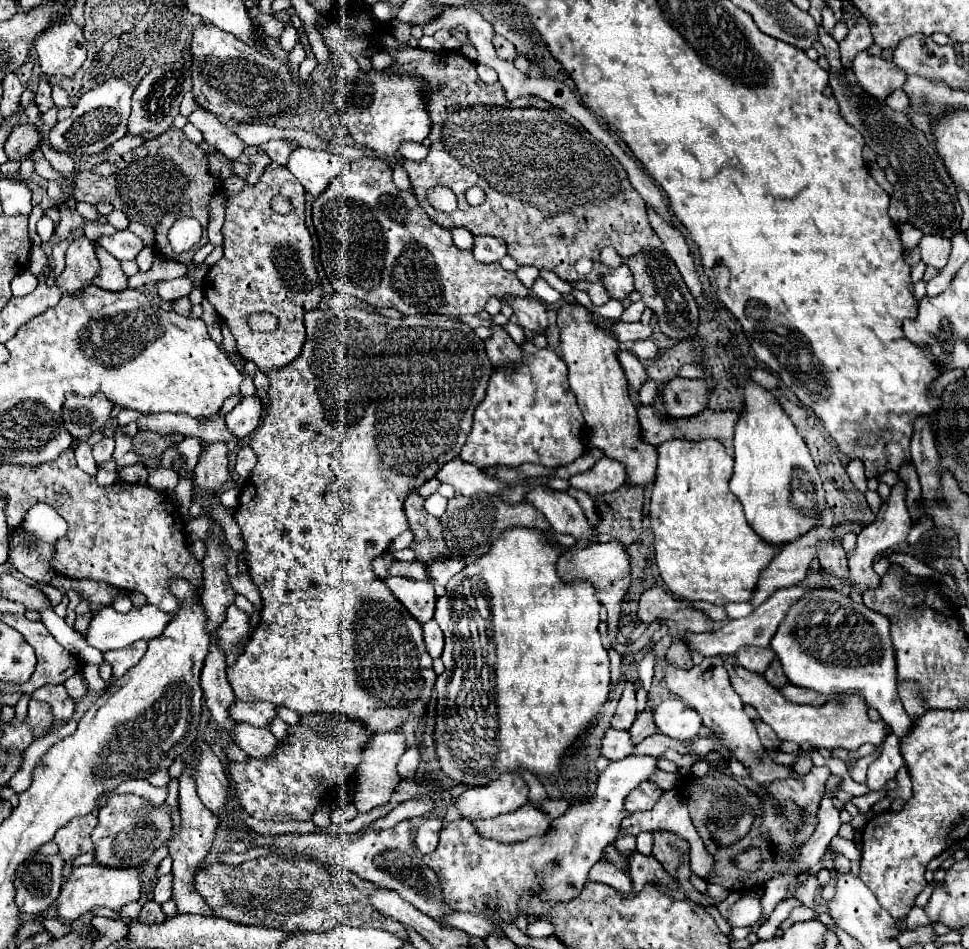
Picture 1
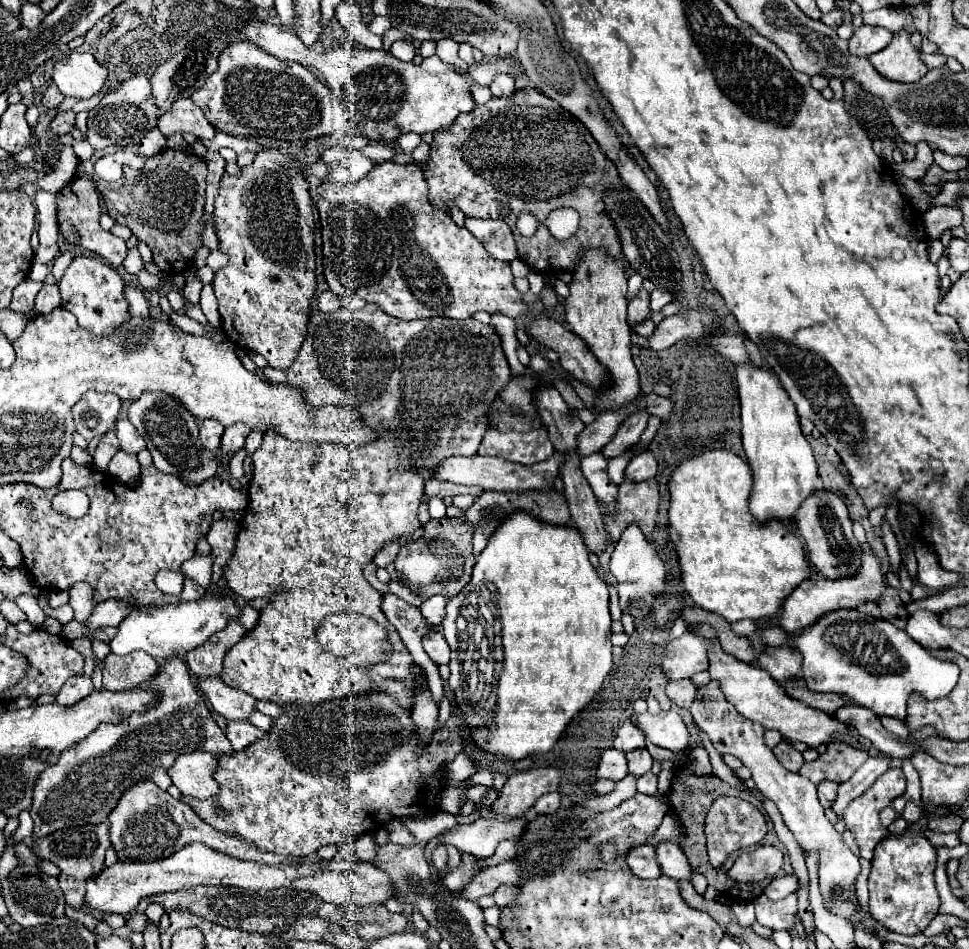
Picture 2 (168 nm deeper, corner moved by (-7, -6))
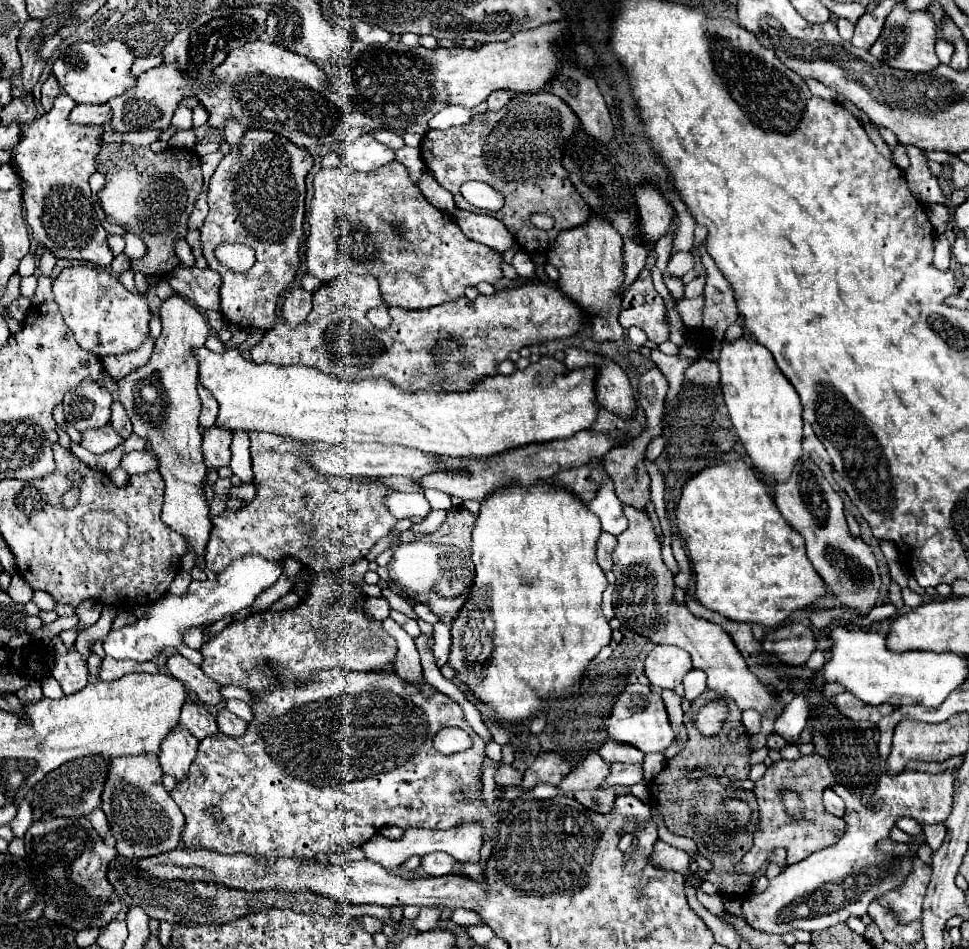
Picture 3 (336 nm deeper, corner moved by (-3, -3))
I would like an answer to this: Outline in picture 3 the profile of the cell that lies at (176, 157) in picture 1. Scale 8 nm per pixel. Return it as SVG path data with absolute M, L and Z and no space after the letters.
M115 143L103 147L103 157L105 159L97 163L97 171L107 179L99 191L107 221L125 227L147 245L147 253L143 259L131 261L131 269L143 275L167 275L179 265L175 241L185 239L187 219L203 187L199 155L193 149L165 149L163 153L153 153L149 147Z

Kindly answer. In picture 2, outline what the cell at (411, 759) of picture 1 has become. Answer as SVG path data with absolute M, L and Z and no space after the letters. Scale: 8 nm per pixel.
M387 594L383 598L381 610L387 616L387 620L397 628L403 644L407 646L407 650L413 656L413 661L424 668L428 676L431 695L438 703L444 694L444 681L440 677L438 665L428 657L426 652L423 652L423 646L421 646L421 638L429 632L429 624L421 616L421 610L415 606L409 606L401 598L397 598L395 594Z

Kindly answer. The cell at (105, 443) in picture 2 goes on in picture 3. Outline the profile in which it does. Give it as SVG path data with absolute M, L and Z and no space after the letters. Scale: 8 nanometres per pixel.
M107 423L101 429L93 429L93 431L85 431L83 433L83 447L91 453L107 453L111 449L115 449L117 445L121 445L123 439L121 435L117 435L117 431L113 431L111 423Z

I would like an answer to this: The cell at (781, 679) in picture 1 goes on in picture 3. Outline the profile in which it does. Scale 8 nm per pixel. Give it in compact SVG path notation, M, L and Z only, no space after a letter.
M847 691L845 693L839 693L833 697L835 701L835 707L851 721L871 721L871 723L879 723L885 715L891 715L893 713L893 707L891 705L881 705L881 707L869 707L867 703L861 703L861 699L857 699L855 695L849 695Z

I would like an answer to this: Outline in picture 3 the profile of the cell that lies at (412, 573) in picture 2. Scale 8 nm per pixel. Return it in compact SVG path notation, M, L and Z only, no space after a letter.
M453 507L447 517L447 525L443 523L435 533L409 535L409 545L399 545L387 565L391 581L411 599L425 603L435 615L441 617L441 621L453 621L475 579L475 567L471 561L471 533L475 517L463 507Z

